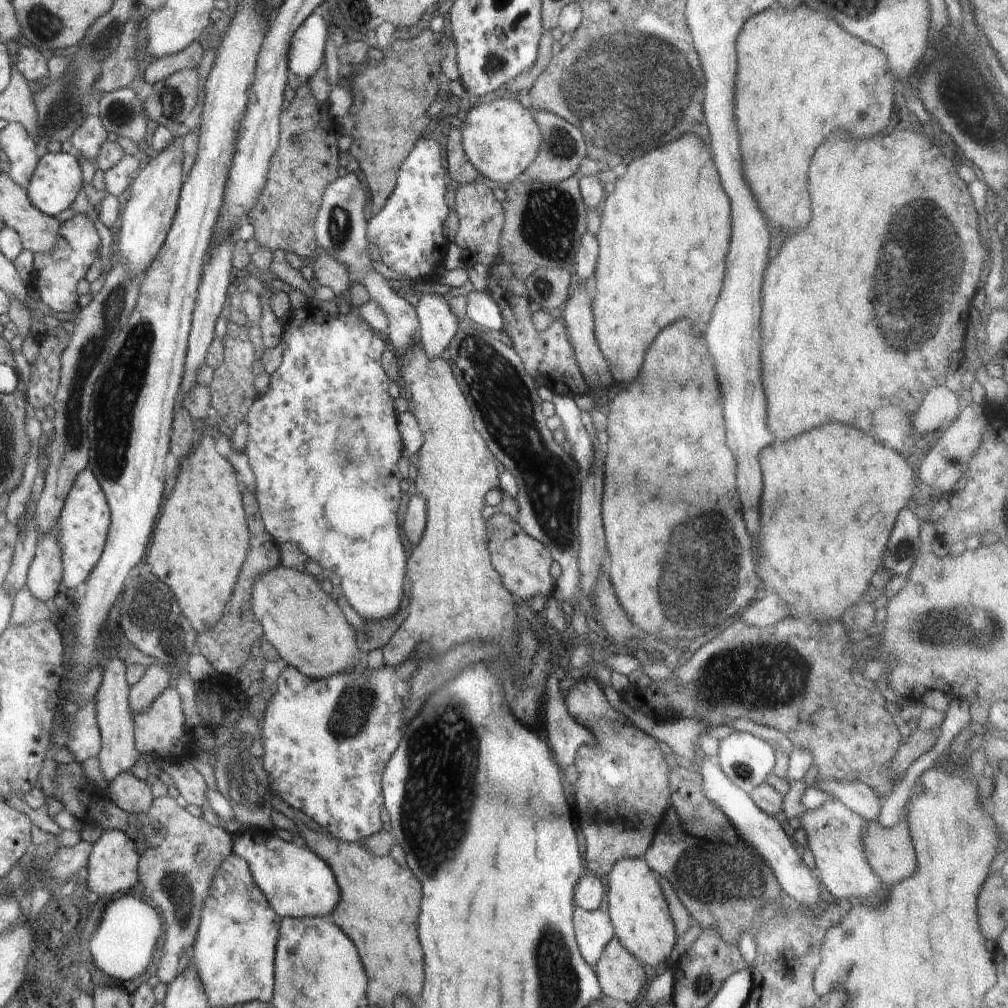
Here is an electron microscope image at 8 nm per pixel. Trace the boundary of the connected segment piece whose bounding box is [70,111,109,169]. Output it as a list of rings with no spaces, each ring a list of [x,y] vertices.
[[[94,112],[86,118],[86,122],[78,127],[71,136],[72,152],[80,154],[89,160],[97,169],[98,157],[101,154],[102,143],[107,139],[109,131],[106,130],[105,123]]]

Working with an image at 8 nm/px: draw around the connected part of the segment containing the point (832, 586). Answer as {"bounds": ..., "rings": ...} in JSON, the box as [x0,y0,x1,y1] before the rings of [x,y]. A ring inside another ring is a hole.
{"bounds":[758,422,917,631],"rings":[[[830,422],[826,426],[814,428],[814,430],[802,434],[798,438],[792,438],[786,444],[772,444],[772,446],[764,448],[760,452],[760,466],[762,466],[762,474],[764,474],[764,488],[762,488],[762,498],[760,498],[762,518],[760,518],[760,530],[758,530],[758,552],[760,552],[758,564],[760,564],[762,574],[764,574],[762,582],[764,582],[768,592],[772,588],[772,592],[780,596],[782,602],[788,606],[790,617],[798,614],[798,618],[800,618],[800,614],[810,614],[808,619],[823,625],[823,631],[826,631],[830,629],[831,625],[841,620],[841,615],[848,606],[854,606],[860,602],[864,592],[870,586],[872,575],[878,568],[882,567],[882,558],[884,558],[884,552],[886,552],[886,546],[890,540],[894,520],[896,520],[900,510],[914,503],[917,493],[917,488],[914,486],[916,474],[910,470],[904,456],[882,446],[880,440],[876,440],[876,438],[872,438],[872,436],[852,428],[852,426],[844,426],[838,422]]]}

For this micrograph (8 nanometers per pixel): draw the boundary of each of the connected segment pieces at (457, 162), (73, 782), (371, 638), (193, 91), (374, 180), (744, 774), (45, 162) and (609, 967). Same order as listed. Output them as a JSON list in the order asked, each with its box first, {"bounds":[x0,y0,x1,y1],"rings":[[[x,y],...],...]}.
[{"bounds":[447,126,479,183],"rings":[[[461,126],[452,127],[448,134],[447,142],[447,174],[450,181],[465,183],[473,183],[478,177],[479,172],[470,164],[470,160],[466,158],[464,148],[462,148],[462,130]]]},{"bounds":[38,758,149,838],"rings":[[[52,758],[46,759],[42,765],[41,777],[38,778],[38,786],[46,800],[52,802],[54,806],[66,809],[72,816],[81,820],[83,824],[94,824],[103,830],[118,829],[125,831],[130,838],[137,838],[141,830],[149,820],[146,820],[146,813],[128,813],[121,809],[112,798],[108,789],[95,789],[90,783],[90,778],[86,778],[86,766],[82,762],[73,761],[71,763],[57,763]]]},{"bounds":[355,582,410,655],"rings":[[[406,582],[402,604],[400,604],[400,608],[398,608],[398,612],[394,616],[382,618],[382,620],[364,620],[364,629],[355,630],[356,646],[363,655],[376,648],[382,649],[390,640],[390,637],[398,630],[400,624],[404,622],[404,618],[408,614],[406,606],[410,602],[409,587],[409,583]]]},{"bounds":[145,68,200,125],"rings":[[[198,68],[178,71],[152,86],[145,113],[160,125],[182,124],[196,106],[200,89]]]},{"bounds":[349,23,446,213],"rings":[[[437,23],[415,38],[397,37],[388,50],[382,48],[384,56],[380,62],[372,64],[368,60],[368,64],[360,66],[350,86],[353,101],[349,112],[356,123],[350,154],[367,178],[374,213],[382,210],[396,186],[402,162],[423,137],[424,130],[432,126],[434,119],[428,116],[428,107],[438,96],[438,76],[446,45],[445,33],[439,30]]]},{"bounds":[716,731,775,793],"rings":[[[734,731],[720,740],[716,757],[730,782],[748,793],[772,777],[774,755],[775,750],[768,741]]]},{"bounds":[25,151,82,218],"rings":[[[47,151],[40,155],[38,164],[32,172],[30,184],[25,187],[25,190],[32,199],[34,206],[37,206],[44,214],[50,215],[50,218],[54,218],[62,210],[72,206],[72,202],[80,194],[80,188],[82,188],[82,170],[80,170],[76,156],[72,156],[72,152],[51,153]]]},{"bounds":[594,936,650,1007],"rings":[[[616,936],[606,944],[594,969],[601,994],[626,1002],[629,1007],[643,1000],[650,971],[620,944]]]}]

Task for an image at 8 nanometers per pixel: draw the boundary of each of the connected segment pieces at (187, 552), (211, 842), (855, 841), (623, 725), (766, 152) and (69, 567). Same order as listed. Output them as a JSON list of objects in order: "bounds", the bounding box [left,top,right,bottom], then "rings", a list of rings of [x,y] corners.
[{"bounds":[146,436,250,635],"rings":[[[202,436],[188,455],[188,464],[180,468],[180,476],[168,500],[162,506],[162,514],[157,517],[153,530],[152,544],[146,558],[154,573],[162,582],[170,586],[190,624],[198,635],[210,632],[212,626],[222,618],[224,606],[228,604],[238,580],[238,572],[244,566],[250,534],[246,526],[246,514],[242,510],[242,498],[238,490],[237,473],[226,457],[216,451],[214,438]]]},{"bounds":[141,795,233,985],"rings":[[[170,795],[153,799],[152,806],[148,812],[149,818],[154,824],[160,824],[162,831],[161,837],[154,840],[154,845],[146,849],[141,858],[141,880],[144,886],[146,896],[150,900],[156,902],[158,914],[164,918],[166,928],[164,936],[164,946],[162,946],[162,956],[160,956],[160,964],[158,964],[158,972],[156,976],[159,978],[160,984],[169,985],[179,974],[178,964],[182,954],[190,953],[190,950],[196,942],[198,928],[200,928],[200,910],[206,902],[206,896],[212,890],[212,882],[214,882],[214,874],[216,870],[222,866],[222,862],[233,853],[232,836],[223,828],[208,824],[202,817],[193,816],[179,806],[175,798]]]},{"bounds":[800,798,883,903],"rings":[[[832,798],[816,810],[806,810],[800,817],[806,830],[809,849],[814,855],[815,871],[829,898],[852,903],[873,902],[883,894],[883,884],[864,856],[862,836],[867,819],[856,814],[843,802]]]},{"bounds":[564,676,671,879],"rings":[[[588,676],[580,678],[569,689],[564,697],[568,714],[584,728],[587,728],[595,740],[600,743],[596,750],[580,748],[576,751],[574,764],[576,772],[578,772],[578,780],[575,782],[578,796],[576,796],[574,810],[576,810],[580,821],[578,825],[582,828],[582,834],[586,840],[584,861],[587,871],[592,870],[594,875],[605,879],[608,872],[604,872],[604,870],[610,870],[610,864],[616,863],[616,860],[646,857],[659,822],[662,820],[665,810],[671,806],[670,769],[658,741],[642,732],[622,712],[614,709],[596,679]]]},{"bounds":[734,3,897,230],"rings":[[[803,3],[789,8],[771,7],[748,18],[740,34],[737,36],[736,50],[738,72],[736,73],[736,102],[734,104],[736,104],[736,122],[738,122],[738,132],[740,132],[740,150],[742,150],[744,178],[748,180],[750,190],[752,190],[760,210],[764,212],[766,220],[772,226],[776,226],[776,228],[780,226],[780,228],[788,228],[788,230],[798,230],[798,228],[806,226],[810,222],[810,216],[812,216],[810,196],[808,196],[808,190],[806,190],[806,174],[808,174],[810,158],[812,158],[816,146],[820,146],[824,142],[824,138],[832,134],[832,130],[834,132],[838,132],[838,130],[848,132],[852,138],[872,138],[872,136],[878,136],[888,126],[888,122],[890,122],[890,114],[892,114],[892,106],[894,106],[894,88],[896,88],[894,82],[897,80],[896,76],[888,70],[888,64],[886,64],[887,58],[882,50],[856,38],[850,32],[846,32],[836,21],[828,18],[822,10],[814,10]]]},{"bounds":[57,468,111,589],"rings":[[[89,468],[84,469],[75,478],[74,484],[72,485],[72,488],[70,489],[70,492],[68,493],[66,502],[64,503],[62,512],[60,512],[60,518],[58,519],[57,525],[58,525],[58,530],[60,530],[60,534],[58,534],[58,544],[60,544],[60,548],[62,549],[61,560],[62,560],[62,566],[63,566],[64,584],[66,584],[68,588],[79,588],[80,589],[82,584],[88,578],[88,574],[90,574],[90,570],[92,570],[92,568],[96,566],[96,562],[98,562],[98,559],[100,558],[100,555],[102,554],[102,551],[104,550],[104,545],[106,544],[108,529],[110,528],[110,525],[111,525],[110,508],[108,506],[106,496],[104,492],[102,492],[101,484],[98,478],[93,473],[93,471],[91,471]]]}]

